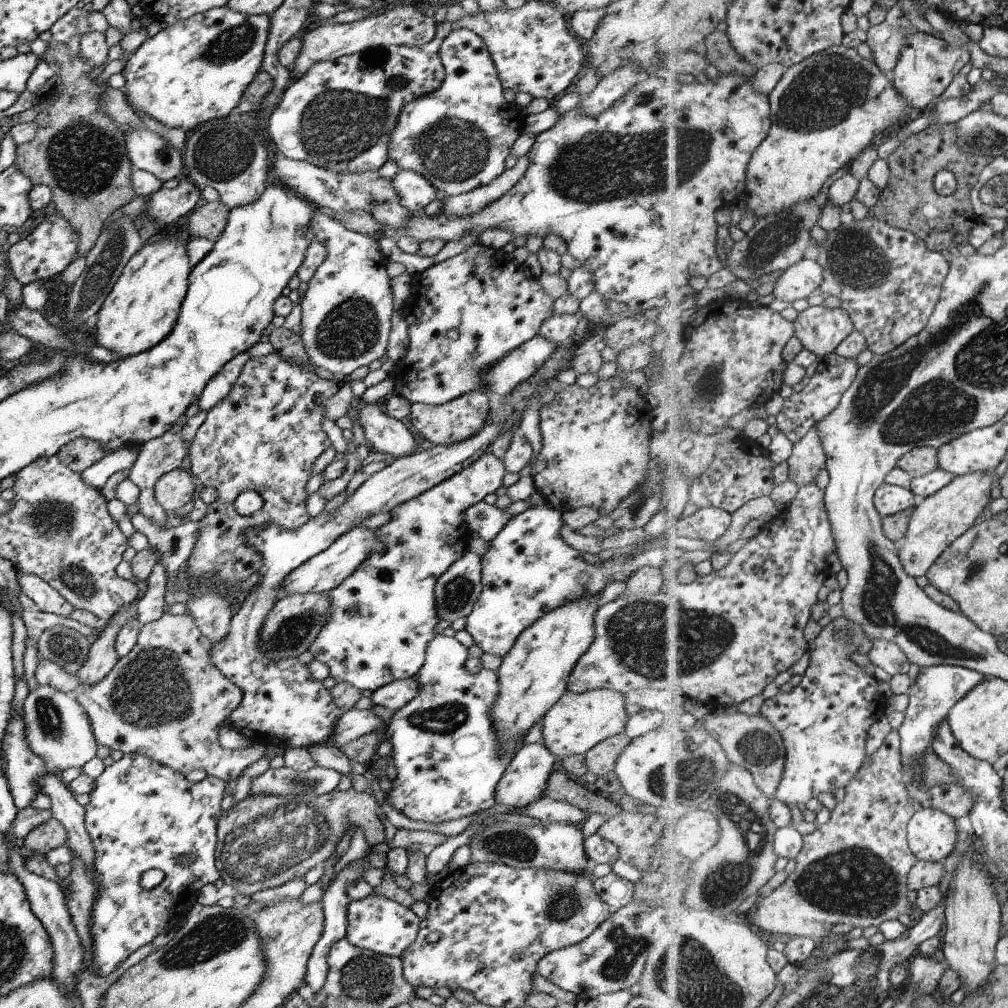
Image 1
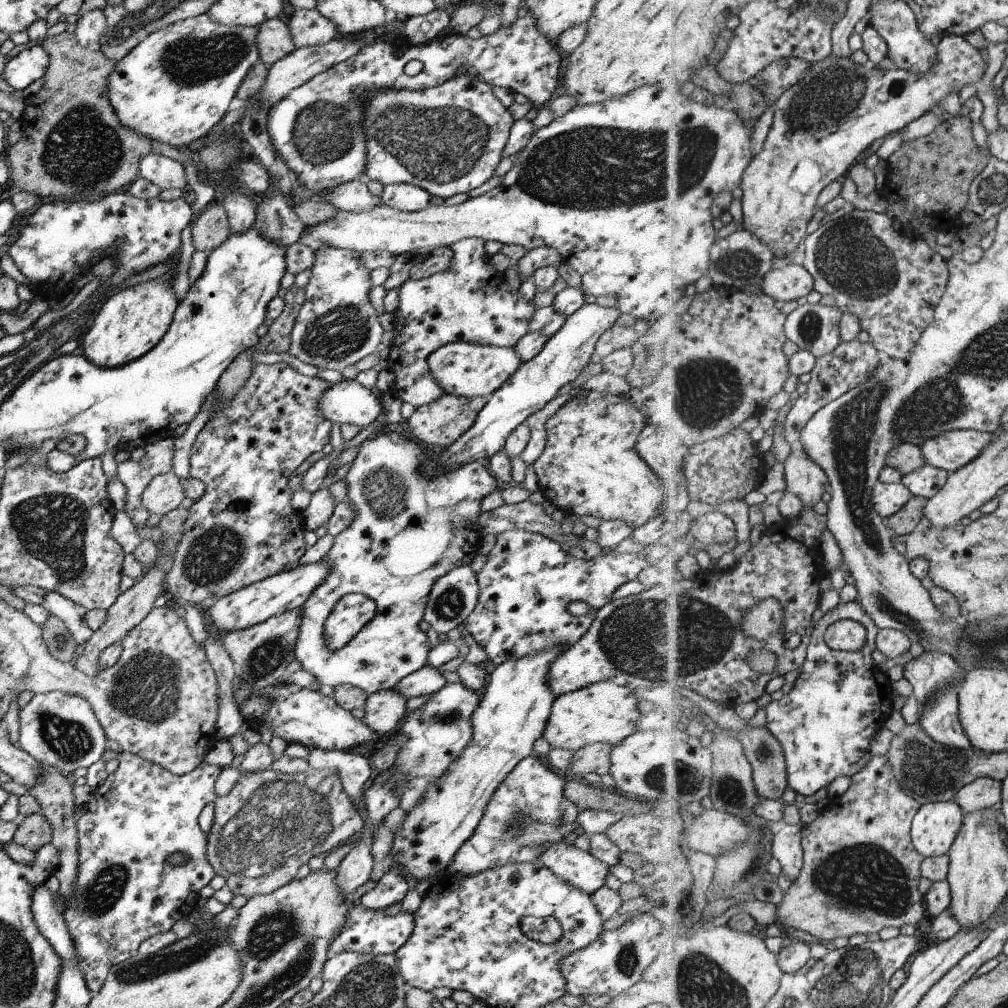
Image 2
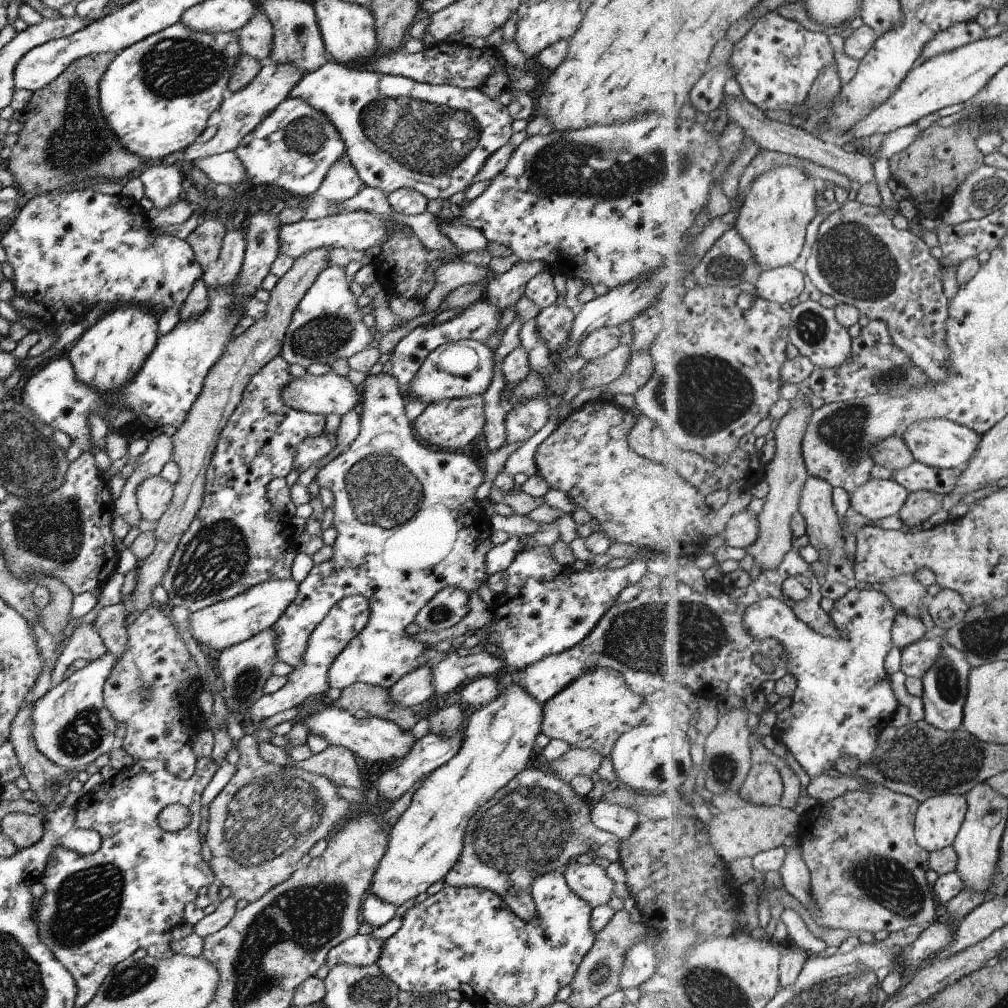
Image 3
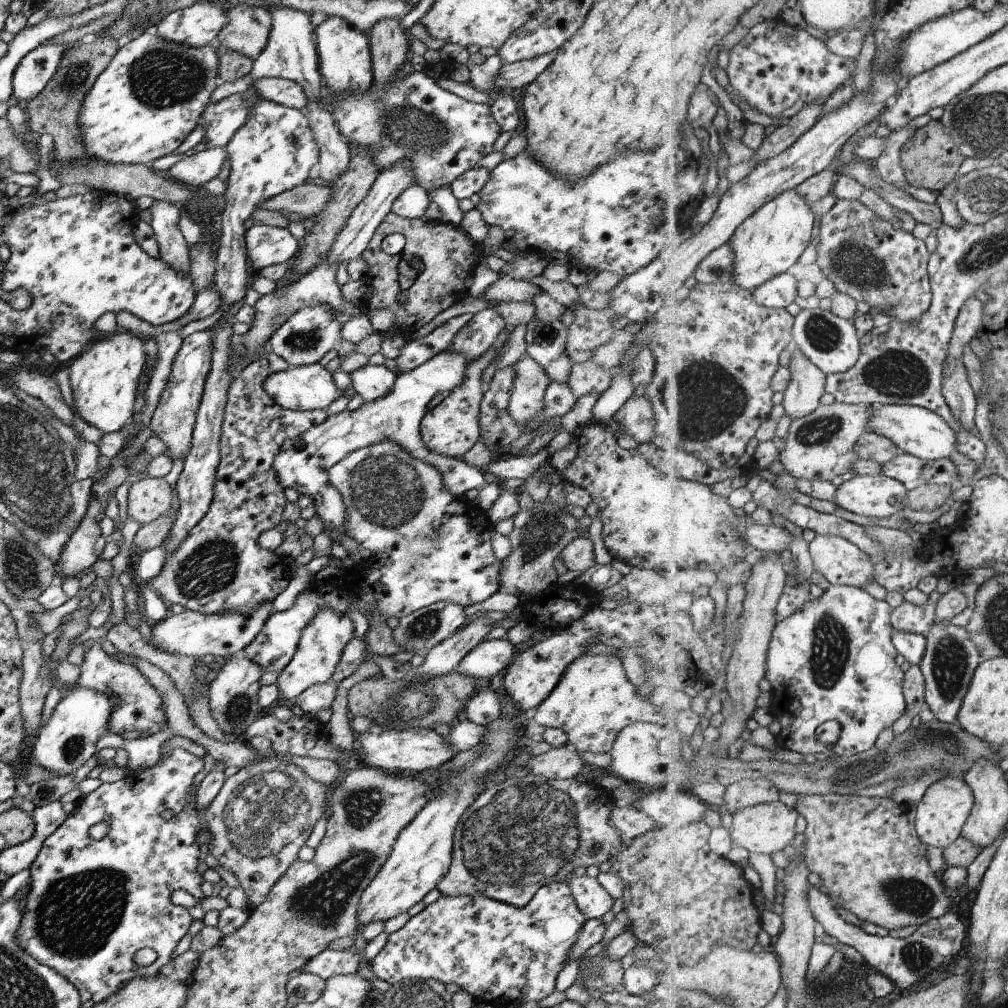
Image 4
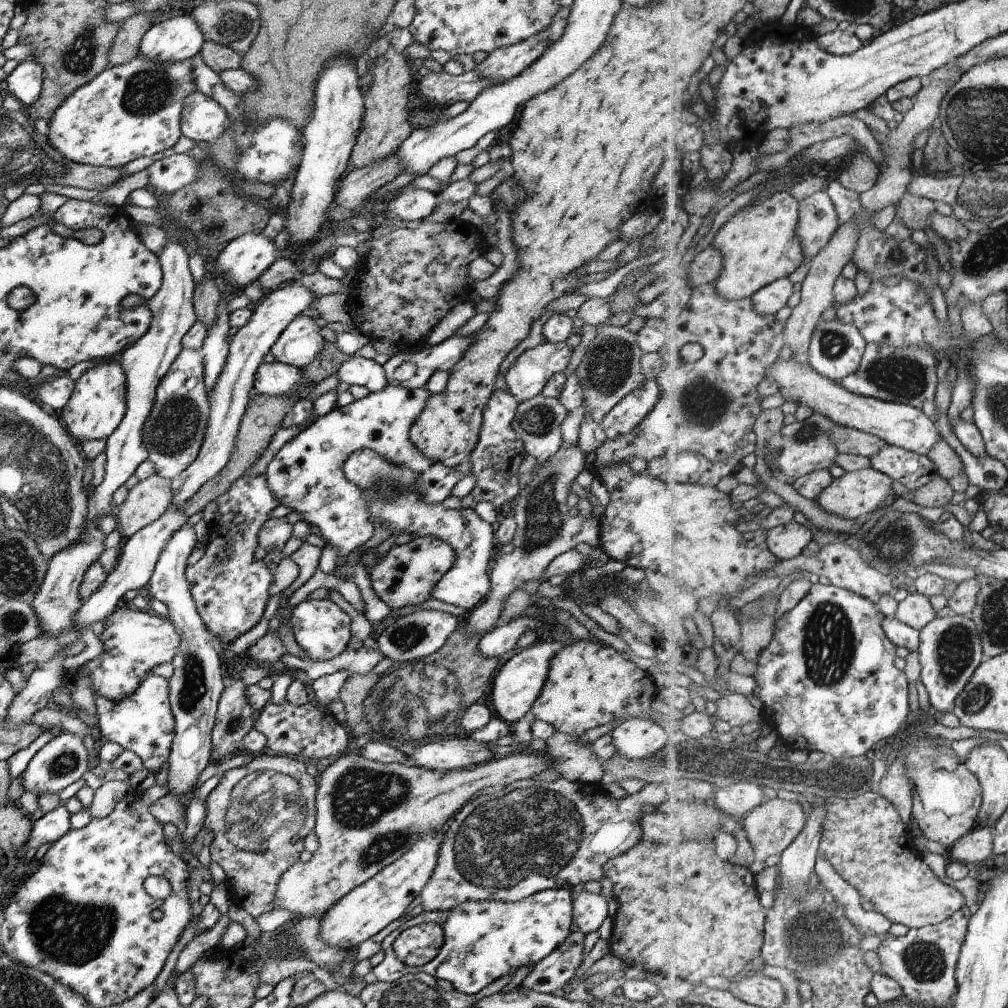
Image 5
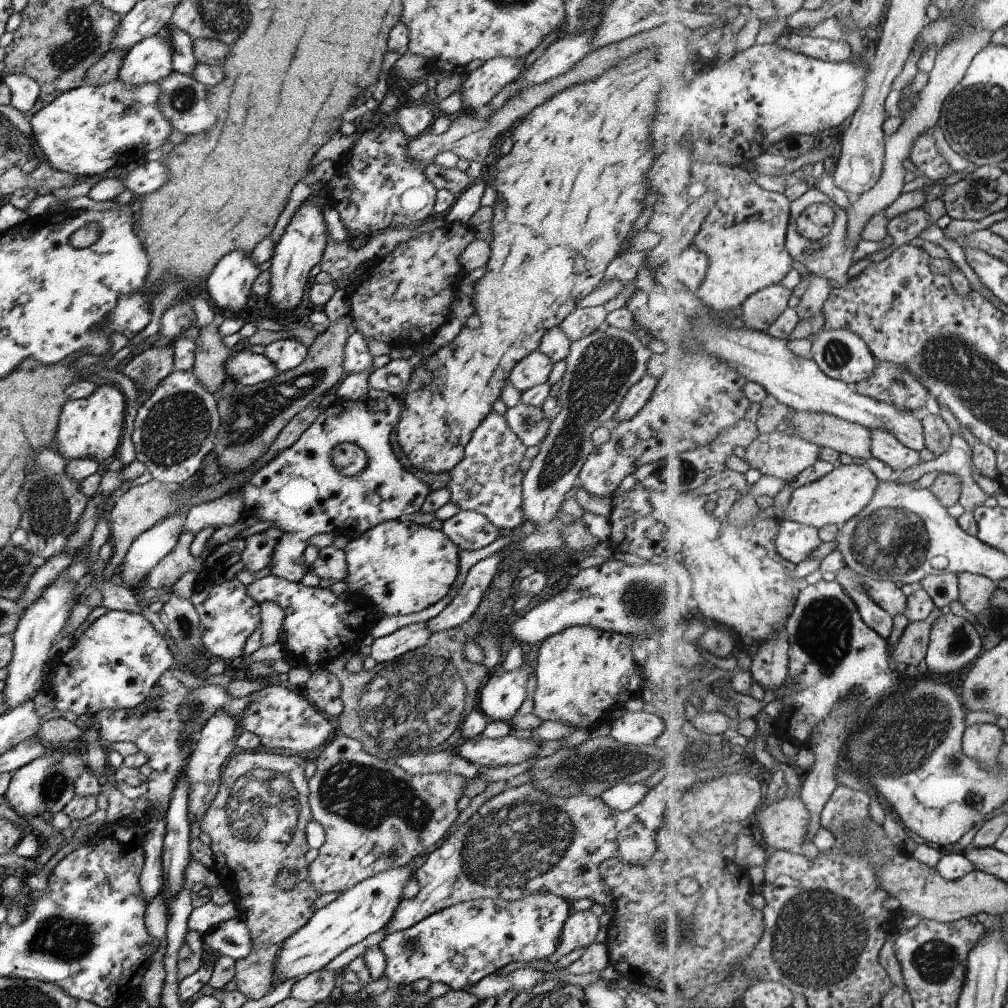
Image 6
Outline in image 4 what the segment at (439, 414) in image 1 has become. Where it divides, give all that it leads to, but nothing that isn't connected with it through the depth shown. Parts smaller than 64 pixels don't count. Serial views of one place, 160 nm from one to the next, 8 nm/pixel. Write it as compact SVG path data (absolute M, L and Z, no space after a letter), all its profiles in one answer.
M502 329L491 349L478 358L469 361L461 384L455 386L455 390L451 390L437 406L433 406L433 408L426 410L423 414L417 426L421 441L425 448L427 448L427 451L452 458L462 457L479 439L480 403L485 388L483 378L486 376L485 370L488 369L489 362L493 360L494 350L499 349L502 345L503 340L505 340L505 334L507 334L507 330Z

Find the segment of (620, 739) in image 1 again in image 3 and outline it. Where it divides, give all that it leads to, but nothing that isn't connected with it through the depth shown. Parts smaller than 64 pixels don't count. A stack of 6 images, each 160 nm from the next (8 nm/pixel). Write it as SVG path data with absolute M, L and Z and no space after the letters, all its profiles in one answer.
M570 748L565 754L551 760L548 764L562 782L569 783L575 776L590 777L595 774L601 760L601 754L591 748Z

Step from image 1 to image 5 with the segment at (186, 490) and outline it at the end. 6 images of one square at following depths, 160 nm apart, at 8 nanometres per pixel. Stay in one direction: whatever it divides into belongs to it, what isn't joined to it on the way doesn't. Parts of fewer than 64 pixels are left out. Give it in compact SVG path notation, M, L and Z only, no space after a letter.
M158 475L141 480L127 492L117 509L116 527L122 541L155 522L171 502L170 482Z

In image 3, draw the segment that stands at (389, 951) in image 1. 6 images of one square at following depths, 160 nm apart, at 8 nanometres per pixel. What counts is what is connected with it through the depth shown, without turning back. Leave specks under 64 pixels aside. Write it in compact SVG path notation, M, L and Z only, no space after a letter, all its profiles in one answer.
M355 934L333 946L326 955L325 968L328 970L337 964L352 966L372 966L377 962L383 948L383 941L369 934Z

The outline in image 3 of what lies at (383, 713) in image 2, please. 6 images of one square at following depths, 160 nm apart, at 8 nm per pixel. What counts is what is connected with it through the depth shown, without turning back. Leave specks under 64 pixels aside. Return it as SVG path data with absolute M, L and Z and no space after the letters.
M438 654L433 660L427 661L427 664L399 678L399 681L388 689L389 700L399 708L425 704L434 696L433 688L431 688L431 666L441 658L444 658L442 654Z

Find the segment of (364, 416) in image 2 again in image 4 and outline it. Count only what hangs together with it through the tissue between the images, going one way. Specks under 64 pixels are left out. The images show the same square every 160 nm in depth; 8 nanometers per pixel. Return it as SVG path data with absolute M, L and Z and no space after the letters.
M318 363L288 367L281 372L269 374L269 378L265 378L265 382L263 382L263 390L275 404L279 404L283 409L312 414L324 410L333 400L337 400L339 396L347 393L335 386L332 373L331 370Z

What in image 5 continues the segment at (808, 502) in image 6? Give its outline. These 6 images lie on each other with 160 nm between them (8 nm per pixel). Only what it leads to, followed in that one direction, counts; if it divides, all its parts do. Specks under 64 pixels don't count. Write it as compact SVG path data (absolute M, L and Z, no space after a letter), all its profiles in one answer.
M871 467L859 470L859 472L845 473L835 479L829 488L825 488L821 492L817 504L826 513L837 515L841 519L855 519L857 521L861 516L867 516L867 514L873 514L881 508L885 508L886 505L883 504L889 500L891 494L895 495L893 479Z

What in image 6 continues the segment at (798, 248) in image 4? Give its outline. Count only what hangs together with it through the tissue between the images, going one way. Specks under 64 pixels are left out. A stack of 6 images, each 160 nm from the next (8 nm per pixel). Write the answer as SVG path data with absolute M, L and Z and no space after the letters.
M701 163L693 171L695 182L707 184L707 189L717 192L717 206L711 209L701 230L693 238L692 246L709 256L709 270L699 289L695 291L702 302L716 312L739 308L752 294L773 284L779 284L792 269L794 258L786 246L787 231L791 222L791 201L783 192L769 192L757 182L749 182L749 172L742 166L735 168L719 163Z

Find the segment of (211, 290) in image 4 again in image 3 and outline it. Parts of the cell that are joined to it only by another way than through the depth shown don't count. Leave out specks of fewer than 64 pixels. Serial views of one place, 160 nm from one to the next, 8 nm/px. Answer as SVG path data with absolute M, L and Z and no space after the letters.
M244 223L225 232L219 258L202 272L201 282L206 288L225 288L237 277L247 246L243 225Z

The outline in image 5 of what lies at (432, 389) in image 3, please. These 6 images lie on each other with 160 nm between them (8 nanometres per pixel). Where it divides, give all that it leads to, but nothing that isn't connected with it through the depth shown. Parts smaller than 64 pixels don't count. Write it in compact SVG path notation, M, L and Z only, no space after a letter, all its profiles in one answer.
M388 384L383 390L371 391L364 398L354 400L343 407L334 407L323 417L314 420L305 430L285 442L267 464L264 472L267 489L275 494L279 505L287 506L292 512L297 512L301 516L301 521L309 527L318 528L325 542L324 546L327 549L336 549L337 558L332 576L341 577L341 568L350 563L347 554L361 547L373 535L371 518L367 514L367 506L363 501L361 490L355 484L347 482L342 476L341 466L349 454L359 449L370 449L395 466L409 468L413 474L417 474L417 480L419 480L417 492L423 494L425 502L441 503L450 496L452 488L462 478L455 468L443 466L420 454L409 441L409 428L423 410L427 398L429 398L429 392L424 387L403 388L400 385Z

